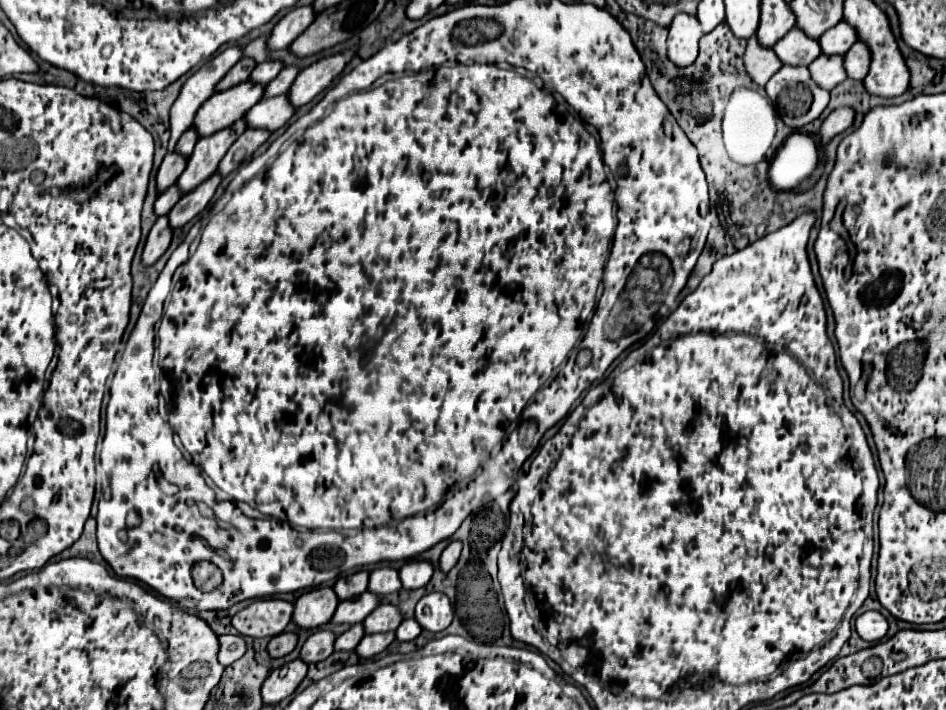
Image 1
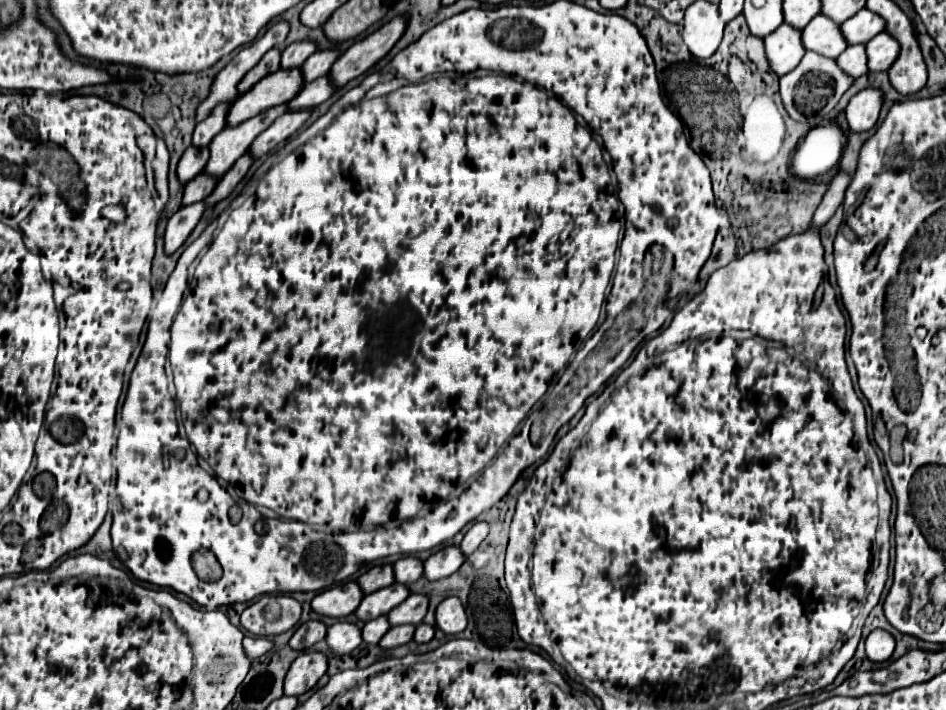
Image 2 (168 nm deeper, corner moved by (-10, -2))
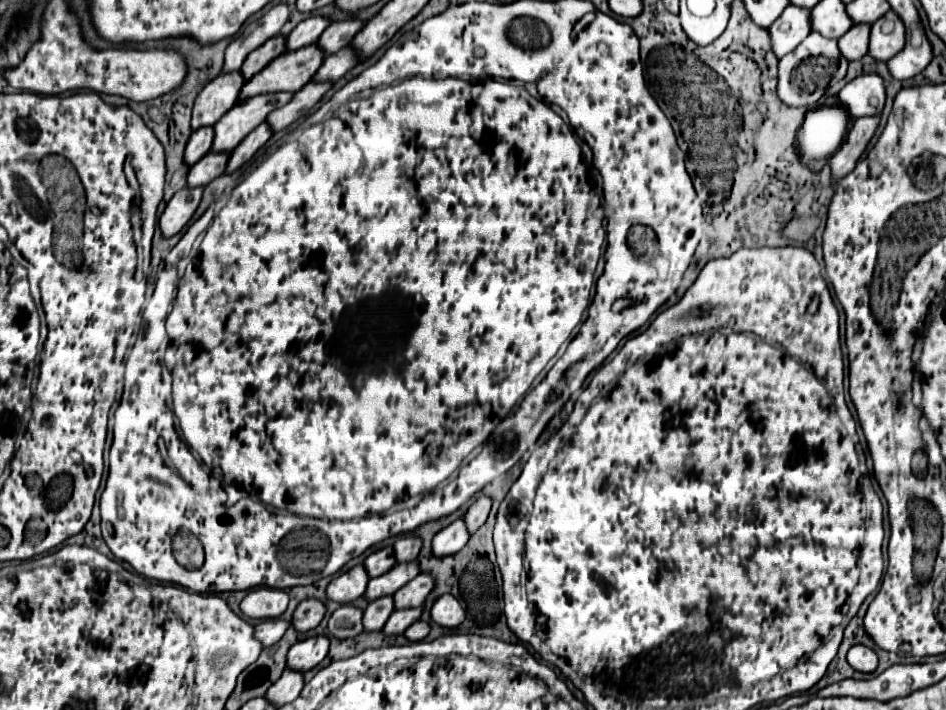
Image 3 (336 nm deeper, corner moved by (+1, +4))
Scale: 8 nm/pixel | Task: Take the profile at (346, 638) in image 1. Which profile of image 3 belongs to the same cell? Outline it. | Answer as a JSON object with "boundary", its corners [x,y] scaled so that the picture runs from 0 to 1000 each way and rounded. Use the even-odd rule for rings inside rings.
{"boundary":[[[407,839],[407,842],[399,842],[394,848],[390,848],[390,854],[384,862],[384,885],[386,890],[401,890],[405,885],[405,879],[409,876],[409,870],[415,862],[415,842]]]}

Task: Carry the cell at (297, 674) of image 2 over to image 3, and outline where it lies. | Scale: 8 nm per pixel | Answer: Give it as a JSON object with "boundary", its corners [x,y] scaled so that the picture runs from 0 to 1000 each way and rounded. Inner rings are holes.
{"boundary":[[[331,896],[327,901],[318,901],[305,913],[301,941],[310,941],[314,946],[325,946],[333,941],[348,918],[348,901],[344,896]]]}

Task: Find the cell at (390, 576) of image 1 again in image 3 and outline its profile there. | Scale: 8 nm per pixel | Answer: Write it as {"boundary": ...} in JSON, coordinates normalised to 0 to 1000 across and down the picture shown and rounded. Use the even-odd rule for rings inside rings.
{"boundary":[[[428,755],[428,758],[422,758],[415,772],[418,772],[420,792],[437,792],[445,775],[445,761]]]}

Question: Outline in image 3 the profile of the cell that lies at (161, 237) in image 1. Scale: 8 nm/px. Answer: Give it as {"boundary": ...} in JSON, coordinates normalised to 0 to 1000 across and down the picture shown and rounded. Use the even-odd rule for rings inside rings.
{"boundary":[[[193,265],[177,285],[177,293],[168,307],[168,321],[174,335],[185,332],[202,310],[204,299],[210,290],[212,270],[215,265]]]}

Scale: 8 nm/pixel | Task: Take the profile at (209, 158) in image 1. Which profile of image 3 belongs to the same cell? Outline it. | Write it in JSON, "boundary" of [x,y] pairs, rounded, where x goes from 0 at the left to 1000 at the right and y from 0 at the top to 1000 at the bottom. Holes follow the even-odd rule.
{"boundary":[[[291,130],[267,135],[257,146],[248,146],[225,180],[227,194],[223,214],[244,214],[267,180],[280,172],[282,161],[301,149],[310,132],[305,130]]]}

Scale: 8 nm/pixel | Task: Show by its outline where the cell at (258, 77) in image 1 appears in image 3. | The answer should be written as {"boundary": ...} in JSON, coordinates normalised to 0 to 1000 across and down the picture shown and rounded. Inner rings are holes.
{"boundary":[[[331,23],[331,25],[325,25],[320,28],[318,34],[312,37],[312,42],[303,51],[303,70],[316,70],[320,65],[327,65],[327,62],[333,62],[335,54],[339,51],[339,45],[348,37],[348,28],[346,25],[337,25],[337,23]]]}

